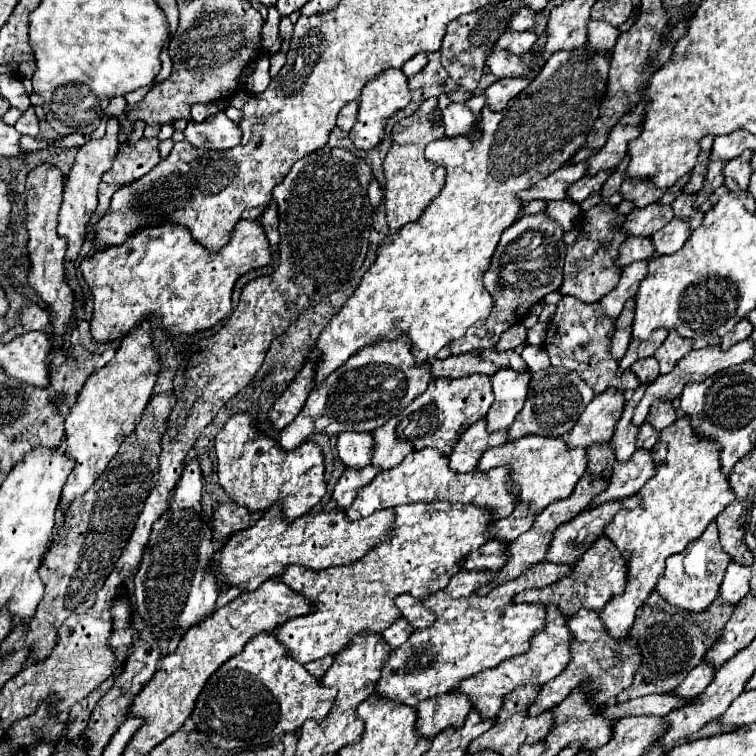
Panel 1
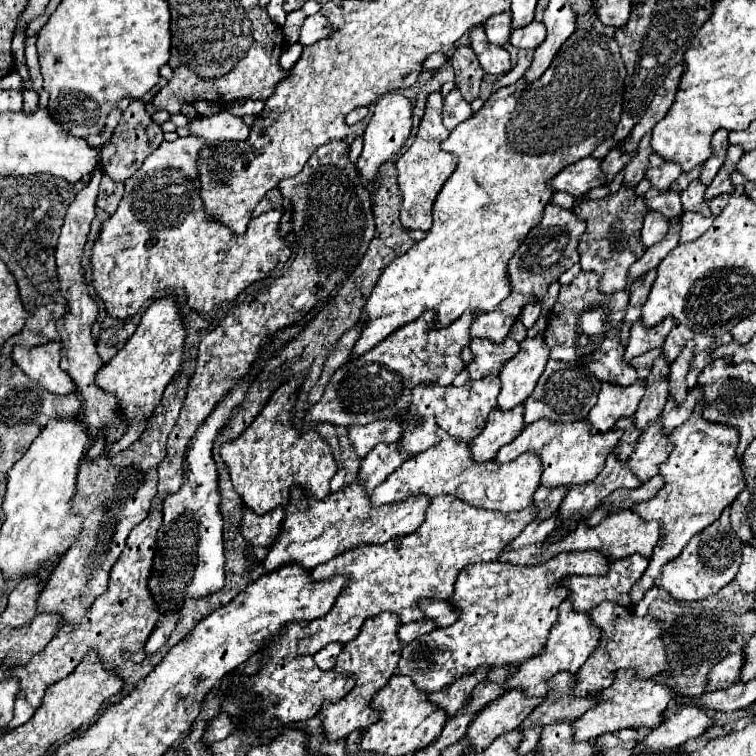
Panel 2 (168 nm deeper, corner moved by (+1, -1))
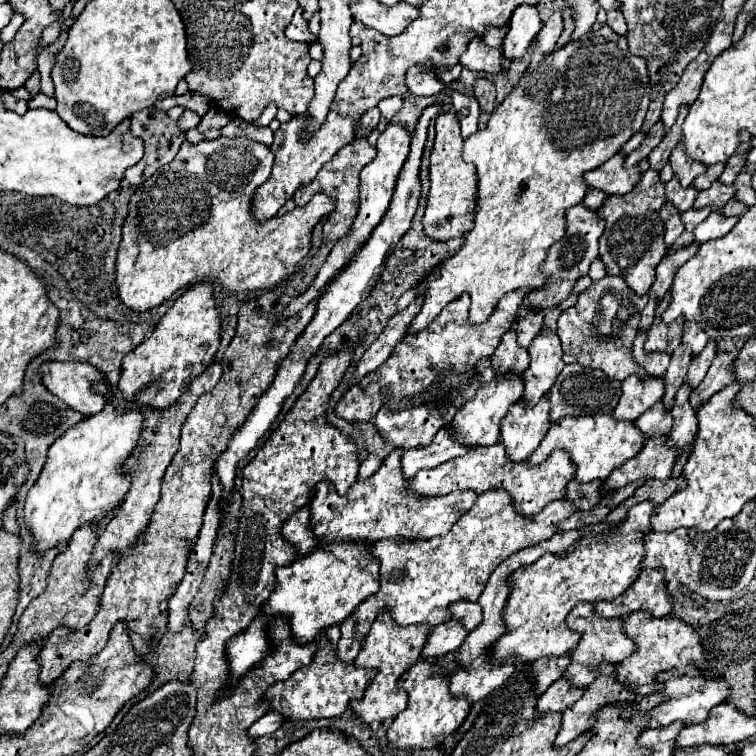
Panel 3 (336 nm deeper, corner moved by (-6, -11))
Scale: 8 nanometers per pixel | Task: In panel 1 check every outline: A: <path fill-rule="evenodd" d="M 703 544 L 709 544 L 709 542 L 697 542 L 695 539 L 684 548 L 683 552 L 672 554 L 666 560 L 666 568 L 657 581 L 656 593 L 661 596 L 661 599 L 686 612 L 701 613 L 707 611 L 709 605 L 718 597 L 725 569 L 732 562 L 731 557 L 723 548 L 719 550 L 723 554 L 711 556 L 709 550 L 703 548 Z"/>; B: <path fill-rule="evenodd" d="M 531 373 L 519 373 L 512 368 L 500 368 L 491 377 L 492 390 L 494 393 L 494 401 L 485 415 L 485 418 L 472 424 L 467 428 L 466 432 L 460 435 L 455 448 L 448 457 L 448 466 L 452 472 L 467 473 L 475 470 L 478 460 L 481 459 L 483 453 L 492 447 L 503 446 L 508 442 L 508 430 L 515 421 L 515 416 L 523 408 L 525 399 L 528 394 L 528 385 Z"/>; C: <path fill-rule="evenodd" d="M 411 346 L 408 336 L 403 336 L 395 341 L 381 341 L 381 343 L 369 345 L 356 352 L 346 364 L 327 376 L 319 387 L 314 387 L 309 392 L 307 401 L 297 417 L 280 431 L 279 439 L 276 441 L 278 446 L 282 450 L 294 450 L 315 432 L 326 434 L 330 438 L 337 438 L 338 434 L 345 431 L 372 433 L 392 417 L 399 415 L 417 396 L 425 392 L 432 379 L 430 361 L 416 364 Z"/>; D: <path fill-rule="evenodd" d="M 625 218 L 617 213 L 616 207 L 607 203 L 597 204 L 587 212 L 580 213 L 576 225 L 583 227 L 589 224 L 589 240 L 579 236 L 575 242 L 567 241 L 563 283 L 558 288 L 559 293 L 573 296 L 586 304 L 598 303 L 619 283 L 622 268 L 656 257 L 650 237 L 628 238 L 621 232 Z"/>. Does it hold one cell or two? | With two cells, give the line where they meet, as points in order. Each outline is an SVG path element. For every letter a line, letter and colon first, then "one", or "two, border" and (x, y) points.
A: one
B: two, border (484, 419), (485, 427), (489, 431), (507, 431)
C: one
D: two, border (626, 237), (618, 246), (615, 258), (615, 264), (621, 269)

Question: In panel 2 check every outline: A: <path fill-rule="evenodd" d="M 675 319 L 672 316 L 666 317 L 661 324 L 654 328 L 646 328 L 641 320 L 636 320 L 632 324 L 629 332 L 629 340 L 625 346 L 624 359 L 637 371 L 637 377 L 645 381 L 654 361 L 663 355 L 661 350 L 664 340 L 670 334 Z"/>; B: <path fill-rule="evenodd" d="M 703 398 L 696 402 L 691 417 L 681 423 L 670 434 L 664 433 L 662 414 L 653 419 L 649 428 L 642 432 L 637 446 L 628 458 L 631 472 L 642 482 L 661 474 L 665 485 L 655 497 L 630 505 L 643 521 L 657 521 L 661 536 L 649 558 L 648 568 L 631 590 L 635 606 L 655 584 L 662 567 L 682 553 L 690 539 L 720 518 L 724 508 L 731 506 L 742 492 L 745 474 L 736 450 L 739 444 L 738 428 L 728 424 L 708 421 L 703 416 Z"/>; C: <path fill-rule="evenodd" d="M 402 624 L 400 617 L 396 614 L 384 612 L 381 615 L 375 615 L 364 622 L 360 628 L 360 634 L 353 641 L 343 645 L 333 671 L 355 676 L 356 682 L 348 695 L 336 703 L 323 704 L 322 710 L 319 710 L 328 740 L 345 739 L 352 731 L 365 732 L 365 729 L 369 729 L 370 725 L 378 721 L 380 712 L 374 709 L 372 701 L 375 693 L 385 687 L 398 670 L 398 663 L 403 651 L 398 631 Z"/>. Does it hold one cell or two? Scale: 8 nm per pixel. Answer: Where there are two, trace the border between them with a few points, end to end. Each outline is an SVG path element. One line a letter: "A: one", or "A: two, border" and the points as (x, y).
A: two, border (660, 348), (656, 347), (646, 350), (634, 356), (630, 361)
B: two, border (669, 434), (668, 438), (673, 448), (658, 467), (659, 473)
C: one

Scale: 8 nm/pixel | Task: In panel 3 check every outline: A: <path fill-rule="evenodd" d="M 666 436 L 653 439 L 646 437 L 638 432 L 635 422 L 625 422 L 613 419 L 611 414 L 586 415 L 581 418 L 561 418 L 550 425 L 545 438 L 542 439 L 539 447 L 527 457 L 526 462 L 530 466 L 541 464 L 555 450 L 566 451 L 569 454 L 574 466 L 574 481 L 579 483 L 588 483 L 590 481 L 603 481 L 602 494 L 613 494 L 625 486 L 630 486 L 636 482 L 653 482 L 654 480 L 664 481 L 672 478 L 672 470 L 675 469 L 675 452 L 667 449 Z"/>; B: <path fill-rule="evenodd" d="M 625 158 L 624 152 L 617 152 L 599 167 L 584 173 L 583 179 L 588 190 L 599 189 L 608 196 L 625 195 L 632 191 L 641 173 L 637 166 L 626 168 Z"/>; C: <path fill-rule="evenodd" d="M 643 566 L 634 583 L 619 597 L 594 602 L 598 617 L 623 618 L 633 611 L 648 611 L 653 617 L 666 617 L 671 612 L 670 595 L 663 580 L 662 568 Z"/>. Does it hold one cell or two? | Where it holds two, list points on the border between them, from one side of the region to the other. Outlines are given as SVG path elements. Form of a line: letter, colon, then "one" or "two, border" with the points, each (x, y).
A: two, border (646, 439), (643, 446), (617, 467), (604, 481)
B: one
C: one

